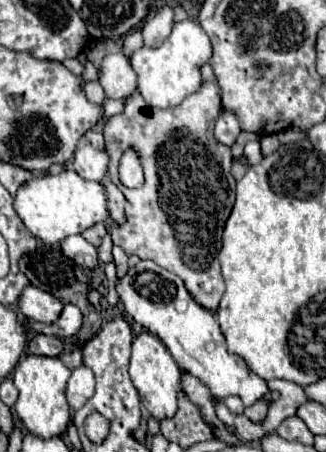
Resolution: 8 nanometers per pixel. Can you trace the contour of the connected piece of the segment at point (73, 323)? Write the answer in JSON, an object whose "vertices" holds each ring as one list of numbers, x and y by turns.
{"vertices":[[69,303,63,307,55,323,39,323,33,319,27,319,25,323,33,333,45,333,45,335,55,335,59,339,65,339,65,337,73,337,81,329,81,311]]}

